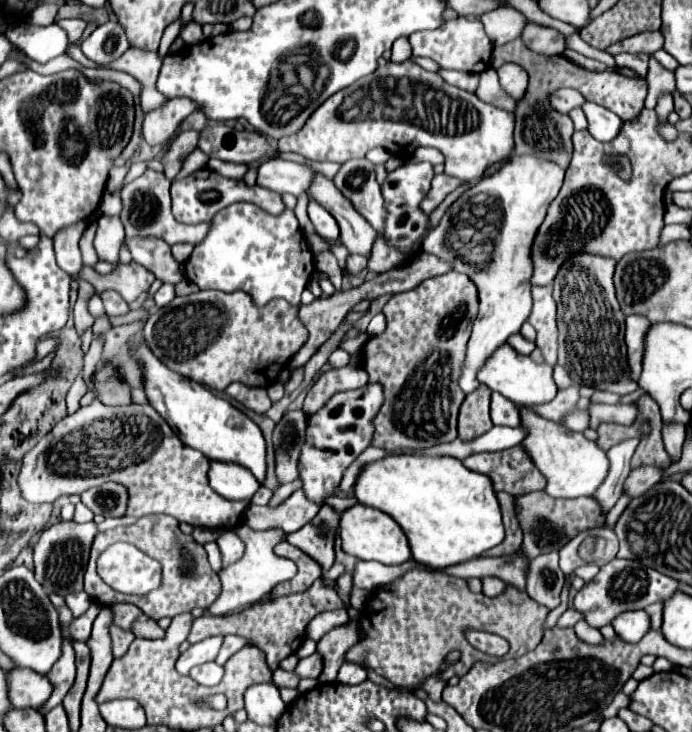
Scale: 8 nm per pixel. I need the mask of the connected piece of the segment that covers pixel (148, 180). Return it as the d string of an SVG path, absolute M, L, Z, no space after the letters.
M147 170L143 176L139 176L137 180L129 182L123 190L121 190L121 200L123 200L123 210L121 210L121 222L125 226L125 234L127 238L133 236L155 236L165 240L167 244L177 244L177 242L189 242L189 244L199 244L211 224L201 224L201 226L185 226L179 224L173 214L171 214L171 198L169 198L169 186L171 182L153 170Z

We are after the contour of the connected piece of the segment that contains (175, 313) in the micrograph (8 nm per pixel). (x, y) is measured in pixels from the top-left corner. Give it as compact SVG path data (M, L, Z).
M201 290L189 296L175 298L169 306L155 310L143 328L143 336L151 352L173 372L191 378L211 390L223 392L231 382L241 382L245 386L269 388L277 382L279 372L289 364L293 354L307 342L309 332L299 320L299 306L277 298L265 306L255 306L253 298L243 292L219 292L219 290Z

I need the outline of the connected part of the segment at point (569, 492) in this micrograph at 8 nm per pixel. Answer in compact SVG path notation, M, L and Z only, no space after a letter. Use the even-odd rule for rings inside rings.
M517 406L521 414L521 426L525 428L527 436L523 438L521 446L537 466L537 470L545 476L547 488L545 492L553 498L579 498L591 496L609 472L609 460L603 450L593 440L587 440L581 432L573 432L567 426L557 422L545 420L535 414L527 406Z

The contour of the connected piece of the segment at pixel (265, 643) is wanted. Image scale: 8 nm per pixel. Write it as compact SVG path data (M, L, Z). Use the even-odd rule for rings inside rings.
M315 580L313 586L303 592L303 594L291 594L291 596L283 596L277 600L267 600L263 604L255 604L249 610L243 610L239 614L231 614L231 616L199 616L193 620L191 632L189 632L189 644L197 644L209 636L227 636L227 634L239 634L245 636L249 640L249 644L261 648L267 654L267 662L271 670L279 668L279 662L291 654L295 654L299 650L299 646L305 640L305 628L307 624L321 612L325 610L337 610L337 608L345 608L349 612L351 620L359 620L361 612L355 610L353 606L345 604L335 590L329 590L327 586L323 586L321 580Z

